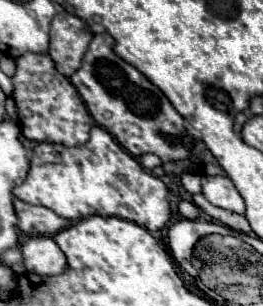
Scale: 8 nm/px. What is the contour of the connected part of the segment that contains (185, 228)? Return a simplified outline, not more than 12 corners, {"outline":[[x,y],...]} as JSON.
{"outline":[[179,220],[169,228],[169,250],[179,266],[191,266],[193,248],[207,234],[225,226],[201,220]]}

